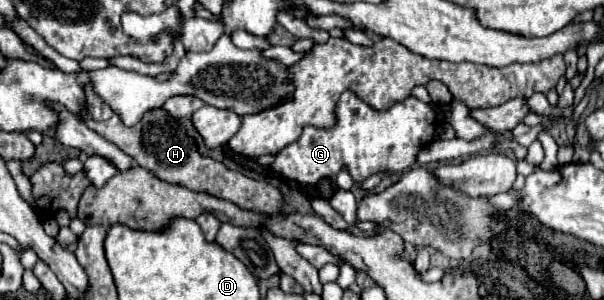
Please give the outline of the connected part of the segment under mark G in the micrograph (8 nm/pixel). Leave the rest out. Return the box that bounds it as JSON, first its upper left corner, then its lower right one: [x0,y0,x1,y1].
[272,92,436,184]

